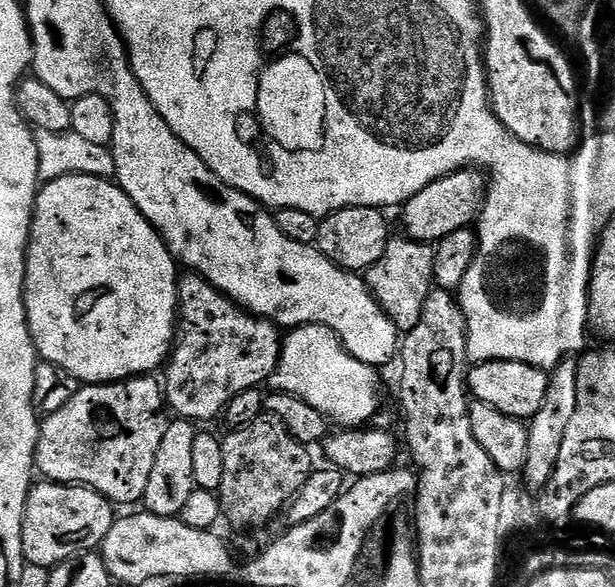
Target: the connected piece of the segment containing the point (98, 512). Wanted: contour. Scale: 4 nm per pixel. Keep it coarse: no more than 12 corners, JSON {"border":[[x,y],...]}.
{"border":[[31,485],[22,557],[53,568],[97,551],[116,512],[88,486]]}

